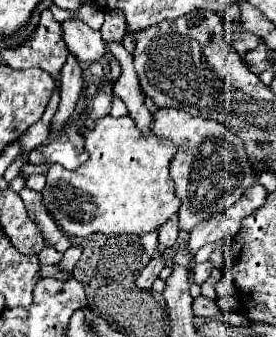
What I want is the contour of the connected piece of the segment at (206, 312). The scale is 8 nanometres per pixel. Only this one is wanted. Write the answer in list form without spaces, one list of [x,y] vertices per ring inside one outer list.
[[[196,297],[194,299],[194,315],[196,317],[204,317],[204,319],[212,319],[214,315],[218,315],[220,311],[218,311],[218,305],[216,305],[216,301],[212,301],[212,299],[206,299],[206,297]]]

